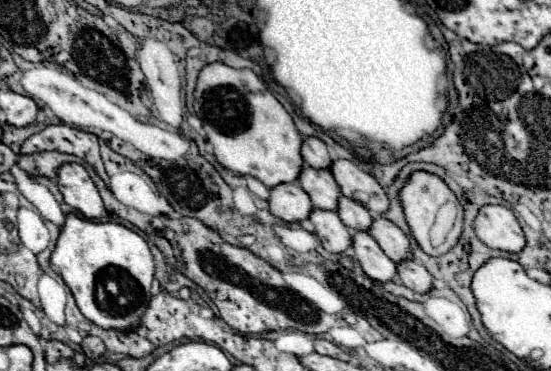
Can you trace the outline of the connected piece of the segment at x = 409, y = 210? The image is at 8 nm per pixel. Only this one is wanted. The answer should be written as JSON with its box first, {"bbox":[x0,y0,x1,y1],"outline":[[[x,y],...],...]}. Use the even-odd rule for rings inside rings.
{"bbox":[398,171,464,255],"outline":[[[414,171],[414,173],[410,173],[410,177],[408,177],[408,181],[404,183],[404,187],[400,189],[398,197],[400,197],[400,203],[402,203],[402,211],[404,211],[406,223],[408,223],[410,231],[412,231],[412,237],[416,239],[416,243],[420,245],[420,249],[422,249],[424,253],[428,253],[428,255],[444,255],[446,251],[450,251],[450,249],[458,243],[458,239],[460,239],[460,235],[462,235],[464,209],[460,207],[460,203],[458,203],[458,199],[456,199],[454,191],[444,183],[442,177],[438,177],[438,175],[434,175],[434,173],[428,173],[428,171]],[[446,201],[454,201],[454,203],[458,205],[458,217],[456,217],[454,227],[452,227],[450,233],[446,235],[444,243],[442,243],[440,247],[432,247],[432,243],[430,243],[430,227],[434,225],[434,219],[436,219],[438,209],[440,209]]]}

